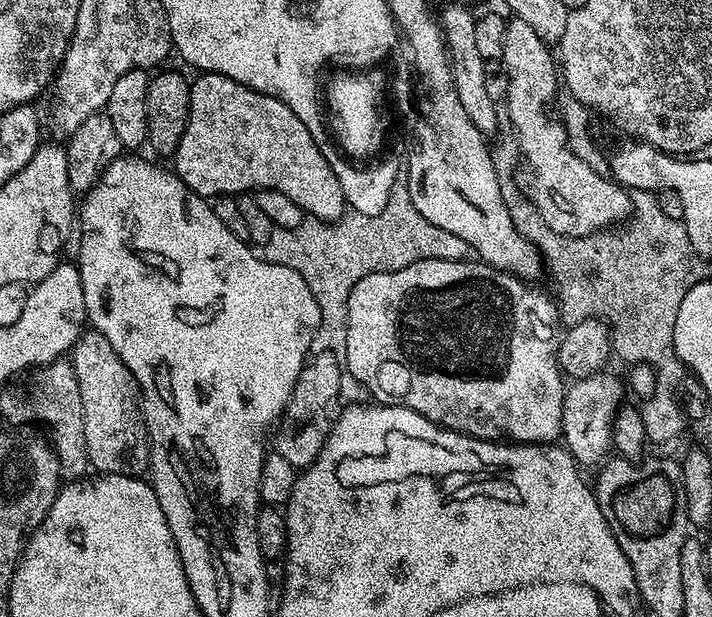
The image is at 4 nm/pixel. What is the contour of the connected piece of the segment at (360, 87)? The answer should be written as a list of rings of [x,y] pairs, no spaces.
[[[372,66],[367,70],[337,71],[340,73],[336,81],[328,88],[326,112],[330,117],[330,128],[344,155],[349,158],[374,155],[383,146],[388,127],[392,124],[392,116],[388,113],[388,96],[384,93],[388,88],[388,80],[378,69]]]

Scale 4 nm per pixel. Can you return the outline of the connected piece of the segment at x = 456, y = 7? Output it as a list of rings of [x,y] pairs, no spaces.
[[[448,4],[444,13],[439,13],[440,31],[444,33],[445,47],[448,49],[448,65],[452,68],[454,86],[458,90],[458,99],[462,101],[462,107],[466,115],[478,126],[478,130],[485,134],[491,134],[502,124],[502,116],[496,113],[498,102],[490,98],[486,90],[486,61],[481,51],[477,49],[477,41],[474,35],[477,17],[464,4]]]

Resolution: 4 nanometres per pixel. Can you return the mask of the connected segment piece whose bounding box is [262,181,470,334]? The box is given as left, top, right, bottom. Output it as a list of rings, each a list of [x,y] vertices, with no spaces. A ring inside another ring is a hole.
[[[408,182],[394,187],[382,214],[367,216],[348,210],[338,220],[305,218],[294,230],[273,228],[270,242],[262,246],[265,260],[294,270],[310,286],[318,302],[320,332],[339,333],[346,323],[350,290],[366,274],[402,270],[419,260],[462,260],[470,249],[462,238],[438,230],[418,210],[408,193]]]

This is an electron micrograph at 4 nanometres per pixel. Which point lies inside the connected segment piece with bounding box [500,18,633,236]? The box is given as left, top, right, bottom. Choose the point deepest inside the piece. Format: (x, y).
(572, 199)

